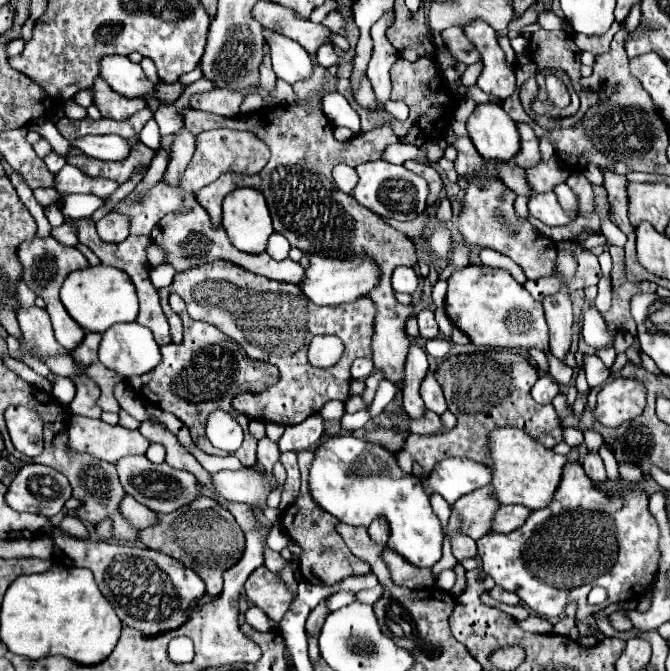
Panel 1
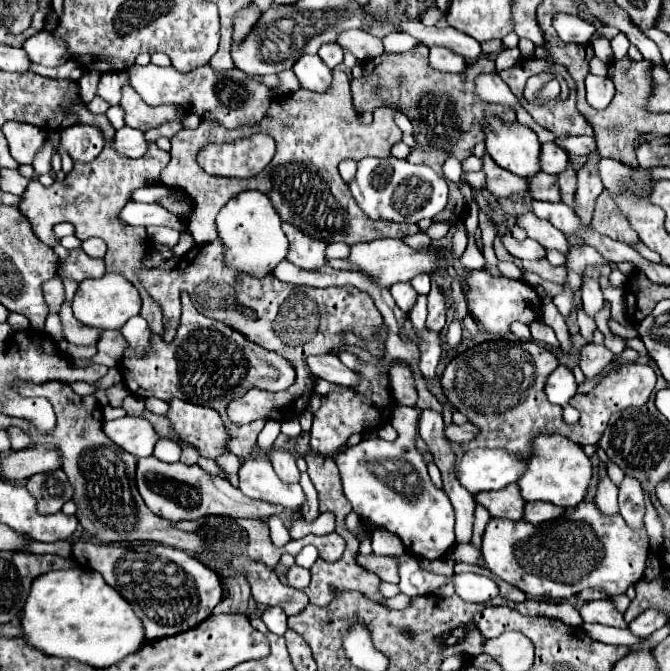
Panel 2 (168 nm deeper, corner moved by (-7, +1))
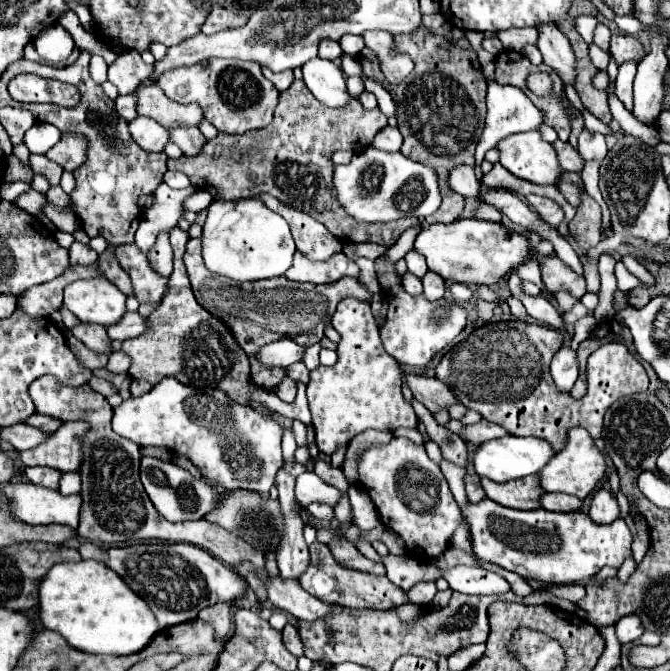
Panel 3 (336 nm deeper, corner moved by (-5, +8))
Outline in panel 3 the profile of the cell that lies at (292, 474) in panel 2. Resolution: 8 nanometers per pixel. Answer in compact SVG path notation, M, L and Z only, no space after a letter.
M283 468L277 472L275 486L279 490L283 534L277 546L277 566L283 578L299 578L309 566L309 550L303 540L303 520L297 512L299 502L293 494L295 478Z

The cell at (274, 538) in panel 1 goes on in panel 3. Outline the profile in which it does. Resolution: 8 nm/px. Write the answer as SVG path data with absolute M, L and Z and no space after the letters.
M341 498L341 502L335 506L335 520L341 524L349 524L351 522L351 504L349 498Z

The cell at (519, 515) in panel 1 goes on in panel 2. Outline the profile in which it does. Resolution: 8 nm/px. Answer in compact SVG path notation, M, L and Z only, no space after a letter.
M533 501L533 503L525 505L525 517L523 519L537 525L537 523L555 519L555 517L559 517L563 513L565 513L565 509L559 507L559 505L551 505L551 503L543 503L543 501Z

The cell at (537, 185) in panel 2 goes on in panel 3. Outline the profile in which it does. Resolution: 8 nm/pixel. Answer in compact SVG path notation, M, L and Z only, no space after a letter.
M561 172L559 180L557 180L557 188L559 192L565 196L565 200L571 206L577 206L579 202L579 192L581 192L581 176L575 172Z

